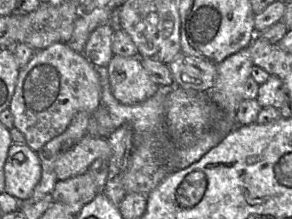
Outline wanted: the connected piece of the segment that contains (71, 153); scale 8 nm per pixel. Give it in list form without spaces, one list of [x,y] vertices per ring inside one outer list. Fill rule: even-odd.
[[[86,134],[76,145],[58,155],[54,171],[58,180],[65,180],[89,171],[98,158],[109,159],[111,148],[106,138]]]

